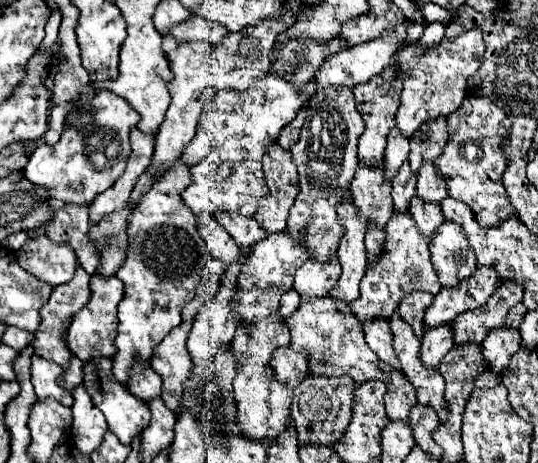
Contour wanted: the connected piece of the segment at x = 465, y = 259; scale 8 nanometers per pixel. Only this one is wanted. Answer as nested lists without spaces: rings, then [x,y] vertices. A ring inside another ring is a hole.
[[[442,224],[430,244],[432,266],[444,288],[456,288],[478,268],[474,252],[466,244],[466,236],[456,224]]]

